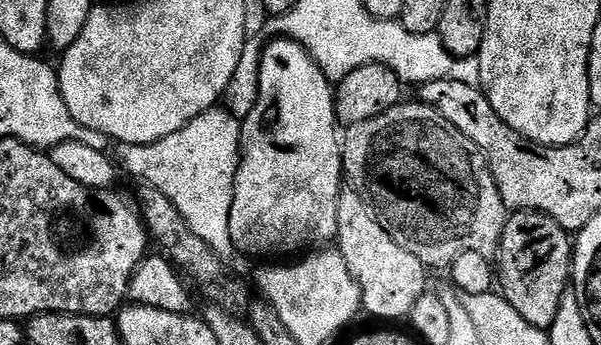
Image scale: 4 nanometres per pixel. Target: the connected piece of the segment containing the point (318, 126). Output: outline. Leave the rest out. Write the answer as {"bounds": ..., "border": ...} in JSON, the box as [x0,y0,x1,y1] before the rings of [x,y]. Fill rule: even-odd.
{"bounds":[230,39,344,259],"border":[[[285,39],[271,40],[262,50],[262,58],[258,60],[258,98],[252,107],[252,111],[242,121],[242,156],[238,163],[238,174],[234,180],[234,202],[232,203],[232,215],[230,216],[230,234],[232,235],[232,243],[235,250],[240,254],[247,253],[250,257],[266,257],[262,259],[270,259],[273,253],[298,253],[313,250],[315,247],[326,247],[331,244],[338,236],[338,224],[336,223],[336,211],[338,210],[338,196],[341,195],[344,188],[344,174],[342,172],[342,147],[340,144],[339,134],[334,134],[336,130],[336,118],[334,116],[334,89],[332,83],[324,75],[324,71],[320,71],[320,67],[312,59],[312,55],[308,55],[308,51],[300,43],[295,41],[287,41]]]}

